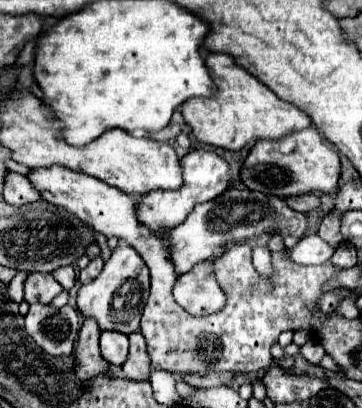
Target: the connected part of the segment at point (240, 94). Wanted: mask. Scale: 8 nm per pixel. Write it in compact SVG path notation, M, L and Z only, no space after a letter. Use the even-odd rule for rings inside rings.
M209 54L205 62L213 82L217 84L217 94L211 98L191 98L181 106L181 114L199 142L237 152L249 142L279 140L291 132L311 126L305 112L277 98L273 90L255 80L253 74L247 74L243 66L235 66L229 54Z

